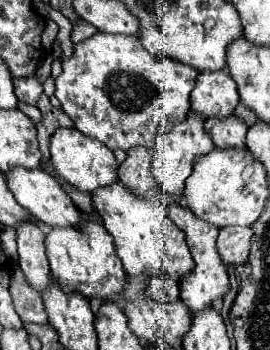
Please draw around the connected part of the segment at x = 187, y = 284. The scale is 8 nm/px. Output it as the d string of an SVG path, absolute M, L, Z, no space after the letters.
M170 204L168 208L168 216L170 220L184 232L186 236L186 244L192 252L192 258L194 258L194 270L186 276L180 278L180 300L192 310L192 312L198 312L218 300L224 298L224 294L228 292L230 288L230 280L228 280L228 274L226 274L226 266L222 264L216 248L214 248L214 240L218 236L218 228L198 216L194 216L194 212L190 212L190 208L186 208L186 204Z

